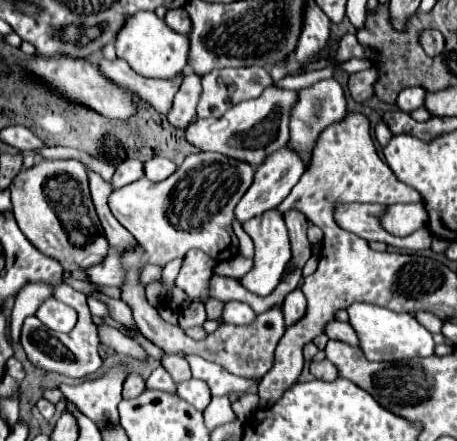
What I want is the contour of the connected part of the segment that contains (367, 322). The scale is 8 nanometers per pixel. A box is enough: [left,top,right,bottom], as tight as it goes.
[348,303,434,361]

